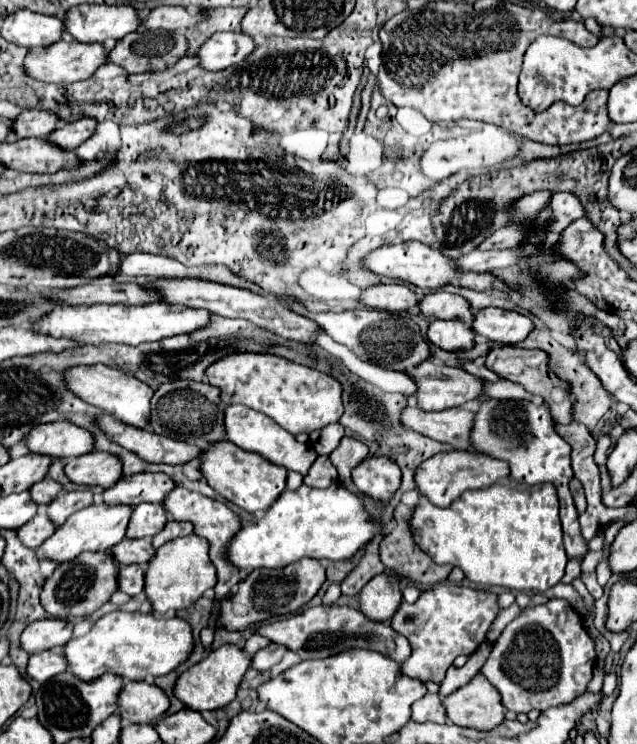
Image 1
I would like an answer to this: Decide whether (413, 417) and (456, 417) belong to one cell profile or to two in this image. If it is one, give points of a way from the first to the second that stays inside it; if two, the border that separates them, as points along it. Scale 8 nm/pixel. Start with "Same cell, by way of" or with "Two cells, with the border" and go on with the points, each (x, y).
Same cell, by way of (426, 420)

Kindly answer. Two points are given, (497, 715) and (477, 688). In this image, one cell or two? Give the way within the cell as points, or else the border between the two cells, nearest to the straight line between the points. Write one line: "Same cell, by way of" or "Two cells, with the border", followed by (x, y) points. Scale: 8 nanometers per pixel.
Same cell, by way of (489, 704)

